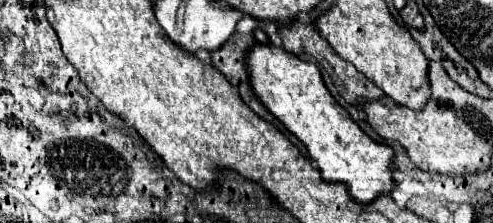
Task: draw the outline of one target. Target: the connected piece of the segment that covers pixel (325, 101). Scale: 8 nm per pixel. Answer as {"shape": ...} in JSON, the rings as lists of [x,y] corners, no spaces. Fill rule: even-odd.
{"shape":[[[270,42],[254,44],[246,56],[248,82],[262,106],[278,118],[310,152],[326,182],[342,182],[348,186],[350,196],[368,204],[380,194],[390,194],[394,188],[388,164],[394,154],[390,146],[374,142],[366,136],[350,114],[328,92],[320,68],[314,62],[300,60],[284,48]]]}

